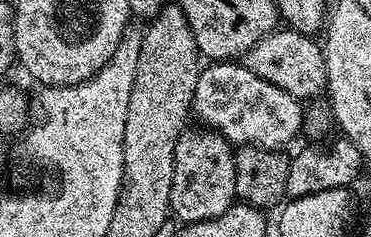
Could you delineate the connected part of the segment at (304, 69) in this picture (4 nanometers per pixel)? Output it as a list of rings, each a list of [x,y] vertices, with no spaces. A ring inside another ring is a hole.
[[[279,28],[274,33],[264,36],[244,56],[244,64],[260,80],[268,80],[268,84],[276,84],[284,92],[299,100],[314,100],[326,89],[326,57],[322,54],[322,46],[314,43],[315,39],[298,30]]]

